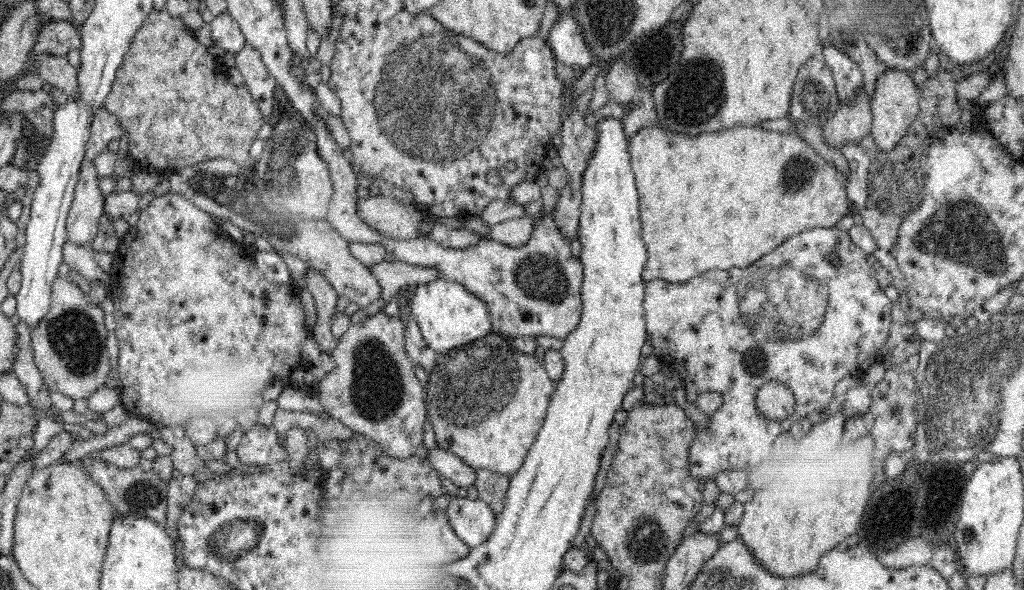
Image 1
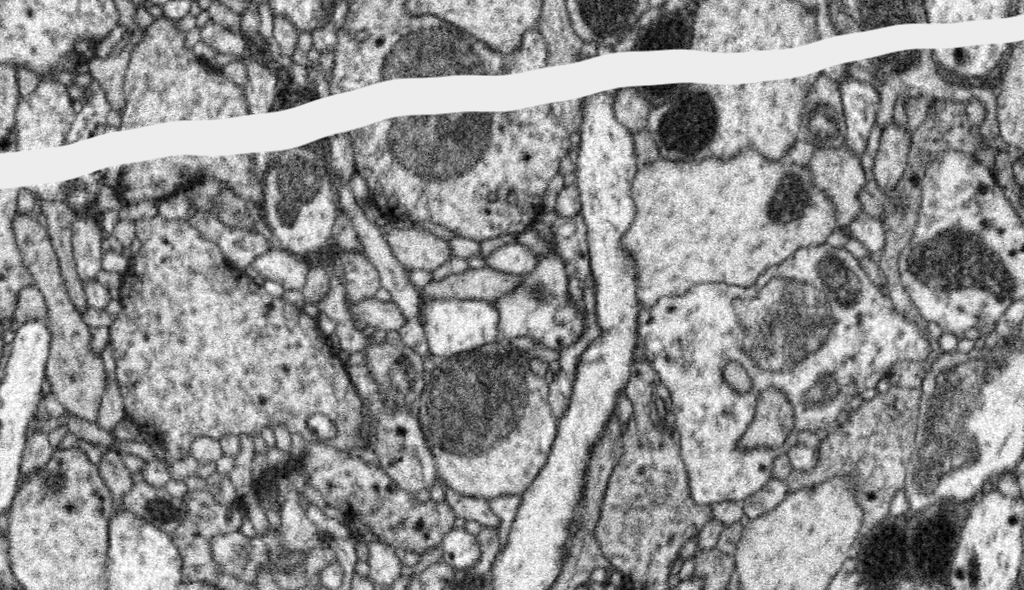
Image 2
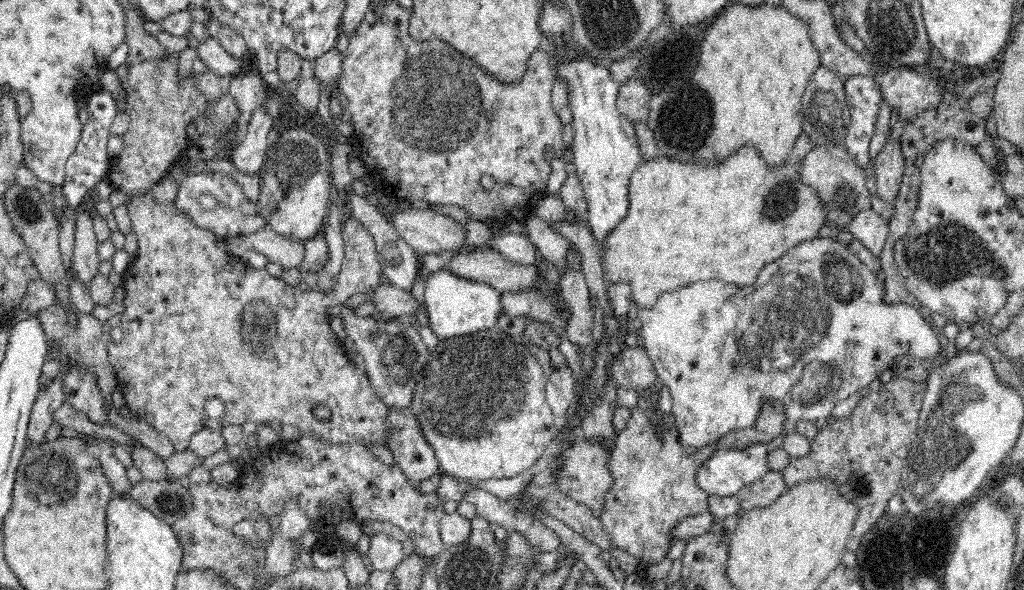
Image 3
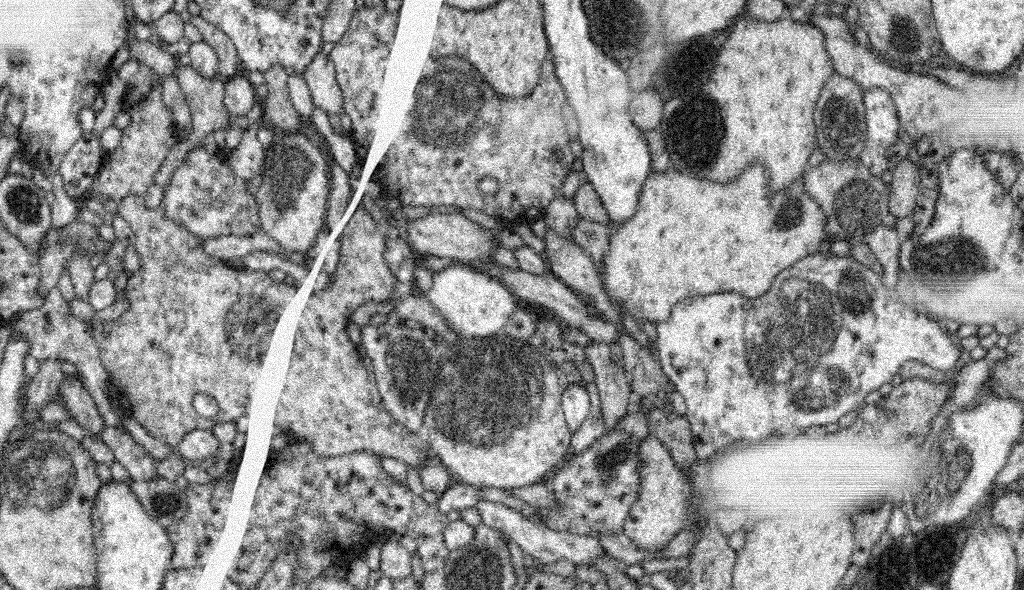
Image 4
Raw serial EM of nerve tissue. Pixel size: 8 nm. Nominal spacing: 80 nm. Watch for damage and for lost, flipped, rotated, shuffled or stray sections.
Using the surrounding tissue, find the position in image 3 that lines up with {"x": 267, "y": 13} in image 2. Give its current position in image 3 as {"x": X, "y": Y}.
{"x": 269, "y": 25}

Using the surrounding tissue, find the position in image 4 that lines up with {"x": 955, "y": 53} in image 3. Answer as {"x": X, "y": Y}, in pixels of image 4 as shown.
{"x": 970, "y": 59}

